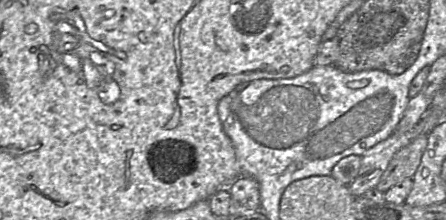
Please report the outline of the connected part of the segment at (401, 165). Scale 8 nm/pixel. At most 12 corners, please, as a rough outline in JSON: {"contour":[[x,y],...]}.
{"contour":[[421,135],[390,161],[376,189],[385,193],[412,178],[428,143]]}

